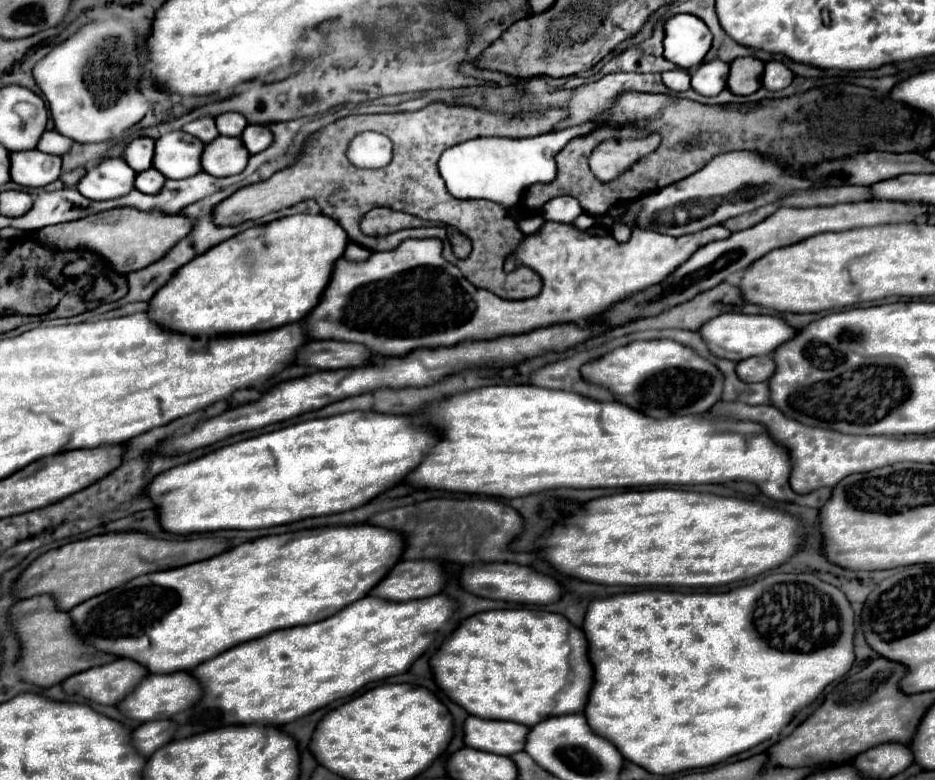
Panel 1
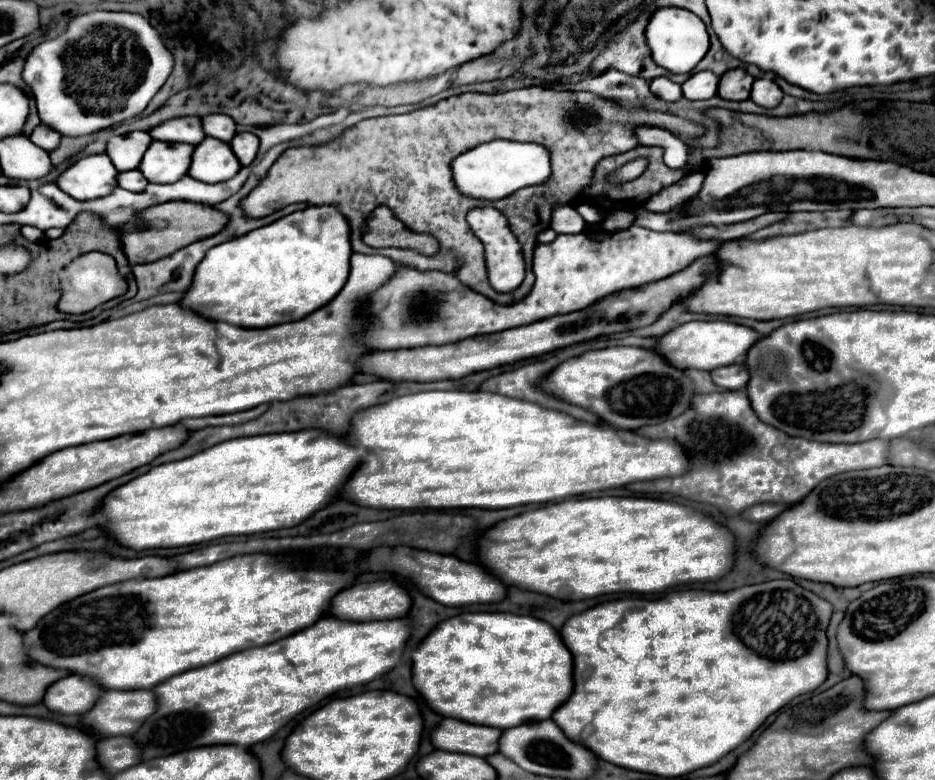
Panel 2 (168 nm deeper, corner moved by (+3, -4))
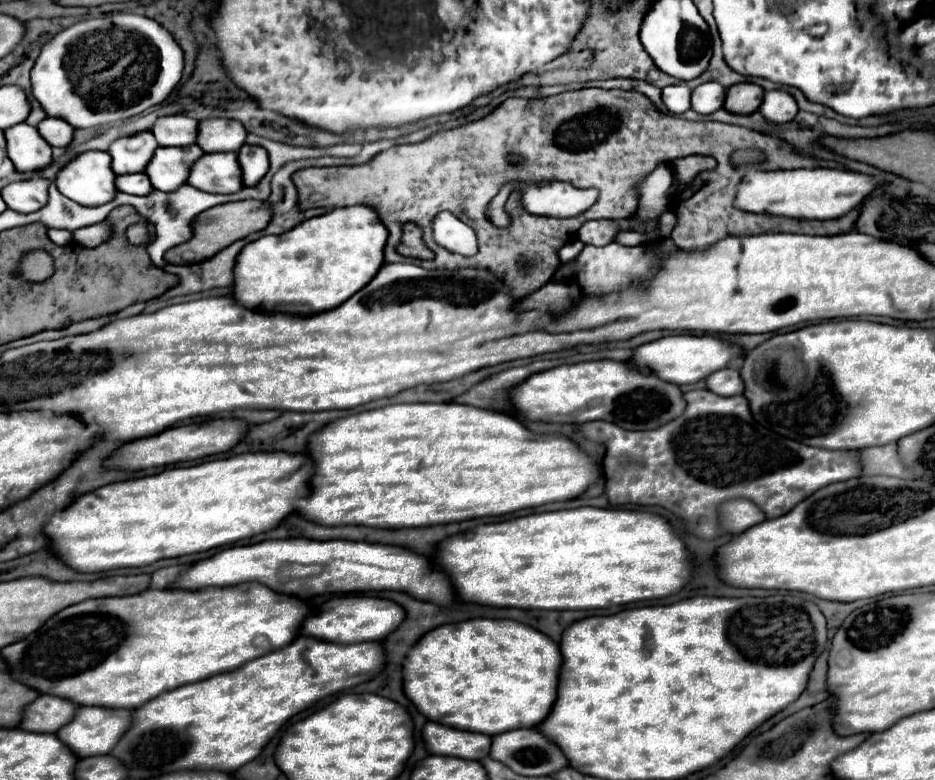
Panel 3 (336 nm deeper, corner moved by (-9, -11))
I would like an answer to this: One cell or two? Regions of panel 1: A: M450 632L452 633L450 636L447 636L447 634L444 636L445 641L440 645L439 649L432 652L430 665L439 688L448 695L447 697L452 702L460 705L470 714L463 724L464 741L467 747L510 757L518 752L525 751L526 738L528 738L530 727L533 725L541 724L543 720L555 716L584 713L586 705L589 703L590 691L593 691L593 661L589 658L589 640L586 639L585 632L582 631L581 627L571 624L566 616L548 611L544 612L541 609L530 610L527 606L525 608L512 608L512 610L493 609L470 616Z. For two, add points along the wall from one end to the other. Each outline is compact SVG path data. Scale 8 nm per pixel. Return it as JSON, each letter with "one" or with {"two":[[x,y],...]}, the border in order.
{"A":{"two":[[470,715],[473,714],[489,719],[518,721],[529,727]]}}

